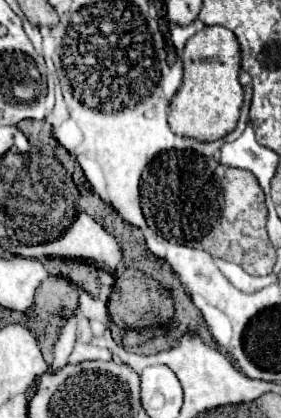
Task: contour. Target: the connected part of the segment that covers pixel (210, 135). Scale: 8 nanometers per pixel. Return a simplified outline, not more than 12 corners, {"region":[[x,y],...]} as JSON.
{"region":[[226,27],[188,39],[170,101],[176,135],[216,141],[236,127],[238,39]]}

